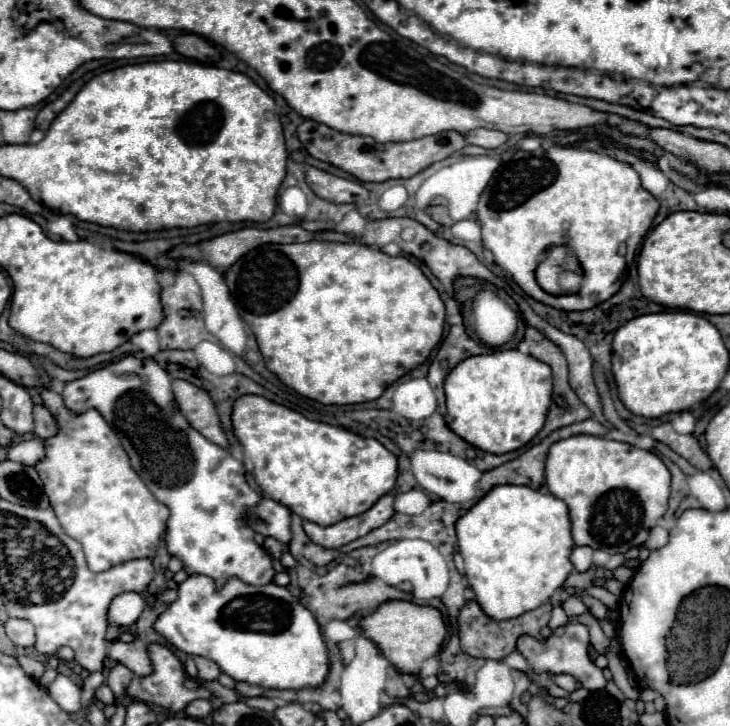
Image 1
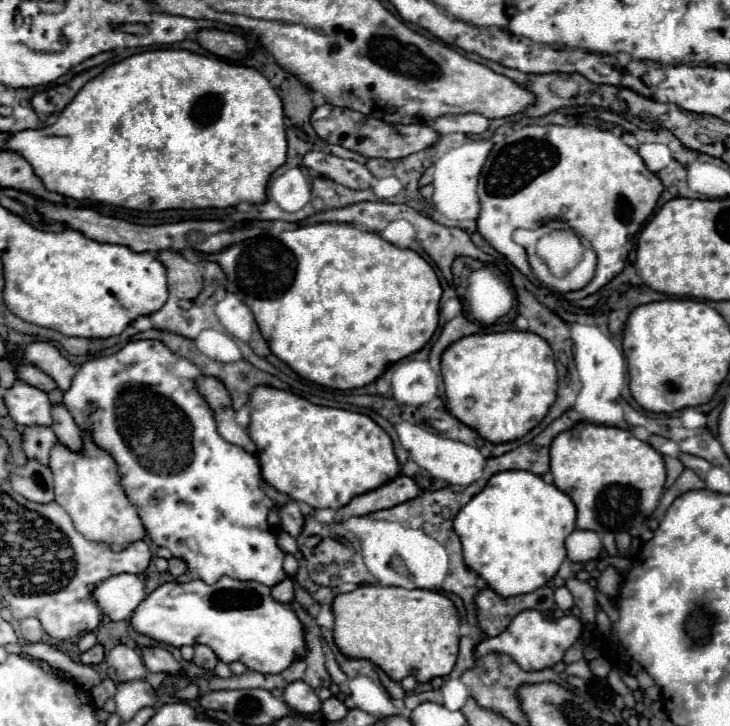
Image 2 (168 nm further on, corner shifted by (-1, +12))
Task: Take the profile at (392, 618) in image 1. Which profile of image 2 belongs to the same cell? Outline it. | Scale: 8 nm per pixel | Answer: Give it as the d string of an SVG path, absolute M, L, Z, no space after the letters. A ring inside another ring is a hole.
M359 586L353 592L337 594L333 600L333 640L343 656L359 660L371 660L379 666L391 680L401 682L405 676L413 676L417 682L429 682L437 676L447 676L457 660L459 648L459 612L453 602L441 594L431 590L407 590L399 586Z

